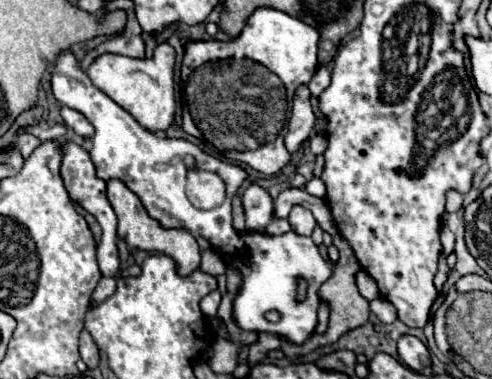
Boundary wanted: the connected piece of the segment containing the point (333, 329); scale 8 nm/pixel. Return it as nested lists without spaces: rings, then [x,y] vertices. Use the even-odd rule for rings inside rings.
[[[335,236],[333,240],[339,240],[341,258],[339,258],[339,264],[335,264],[333,276],[331,276],[325,284],[321,284],[321,288],[319,288],[319,300],[325,300],[325,302],[329,304],[329,310],[331,310],[331,312],[329,312],[329,326],[327,326],[325,334],[313,332],[303,344],[293,344],[293,342],[289,342],[287,338],[281,338],[281,350],[283,350],[285,356],[291,358],[291,360],[295,360],[295,358],[299,358],[299,356],[303,356],[303,354],[313,352],[313,350],[319,348],[319,346],[333,344],[333,342],[337,342],[343,334],[347,334],[349,330],[359,328],[359,326],[363,326],[363,324],[369,322],[369,314],[371,314],[369,302],[359,294],[359,290],[357,290],[357,286],[355,286],[355,272],[361,270],[361,266],[357,264],[357,258],[353,256],[349,244],[347,244],[341,236]]]

